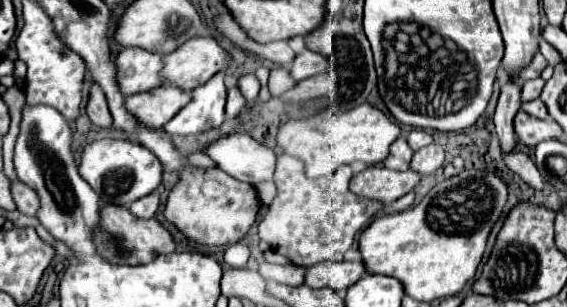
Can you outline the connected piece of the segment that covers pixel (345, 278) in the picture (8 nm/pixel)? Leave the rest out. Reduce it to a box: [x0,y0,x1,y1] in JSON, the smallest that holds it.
[305,259,369,291]

